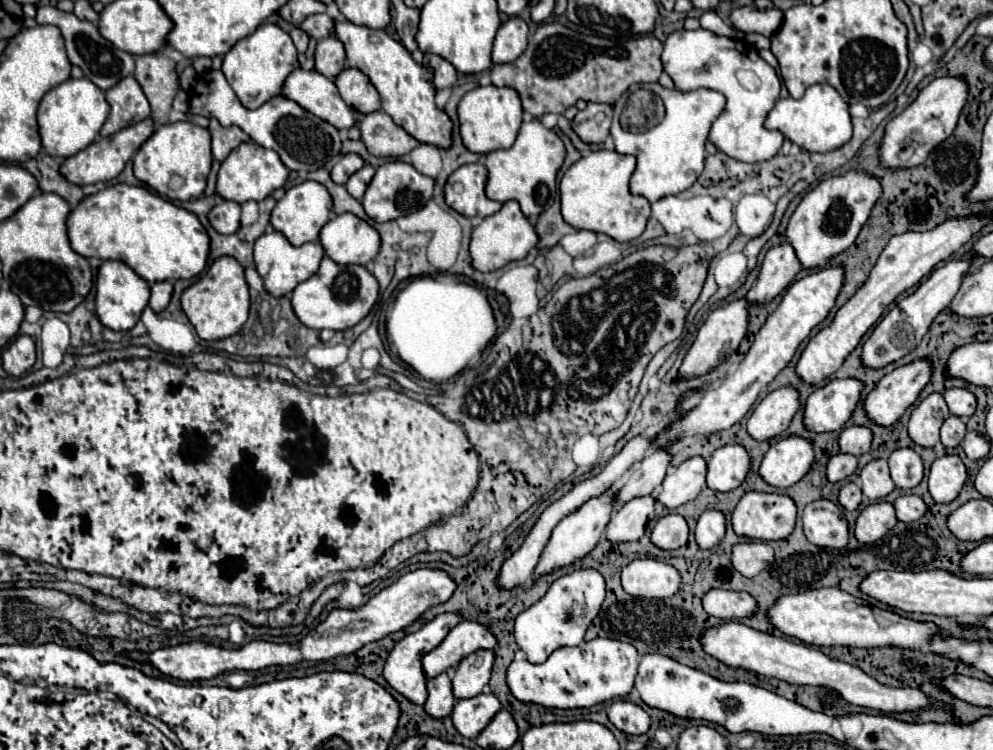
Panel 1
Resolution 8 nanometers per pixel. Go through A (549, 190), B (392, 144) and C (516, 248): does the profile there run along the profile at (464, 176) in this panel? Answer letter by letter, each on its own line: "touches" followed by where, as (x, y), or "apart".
A: touches (486, 184)
B: apart
C: touches (495, 212)

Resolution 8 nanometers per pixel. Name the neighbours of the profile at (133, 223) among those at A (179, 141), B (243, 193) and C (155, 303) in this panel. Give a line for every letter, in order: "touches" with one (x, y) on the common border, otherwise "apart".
A: touches (158, 193)
B: apart
C: touches (162, 280)

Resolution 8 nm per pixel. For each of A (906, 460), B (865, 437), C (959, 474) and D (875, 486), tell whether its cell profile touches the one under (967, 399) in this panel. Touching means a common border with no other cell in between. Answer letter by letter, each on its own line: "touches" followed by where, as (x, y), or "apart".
A: apart
B: apart
C: apart
D: apart

